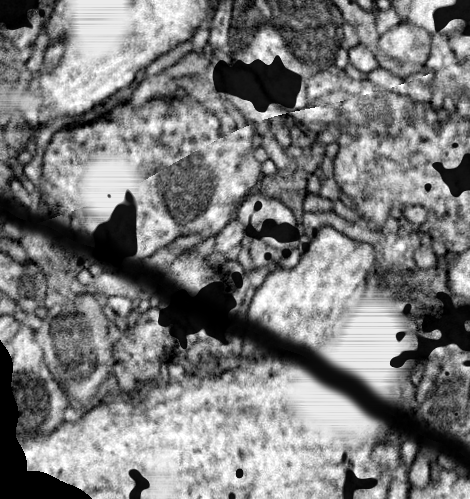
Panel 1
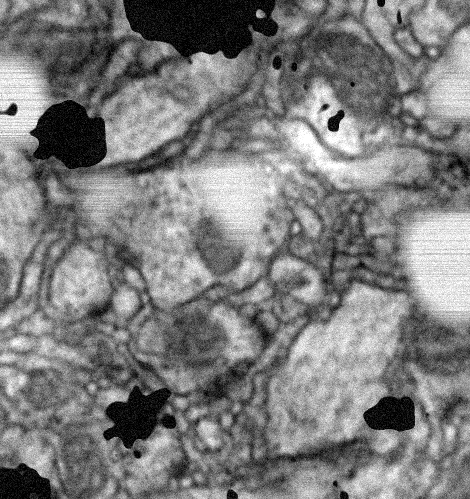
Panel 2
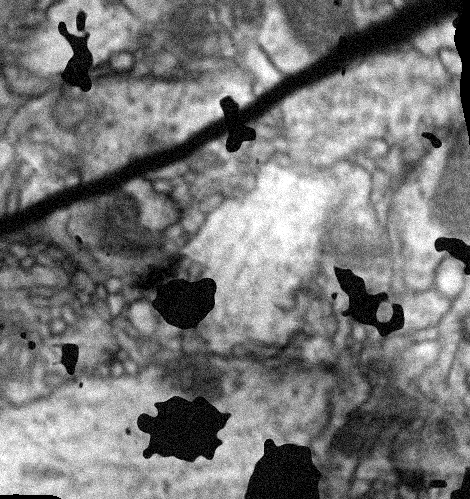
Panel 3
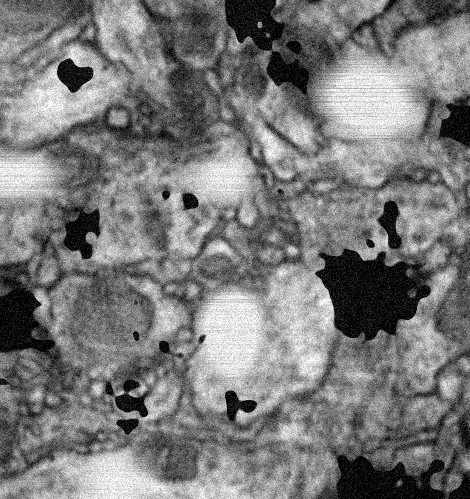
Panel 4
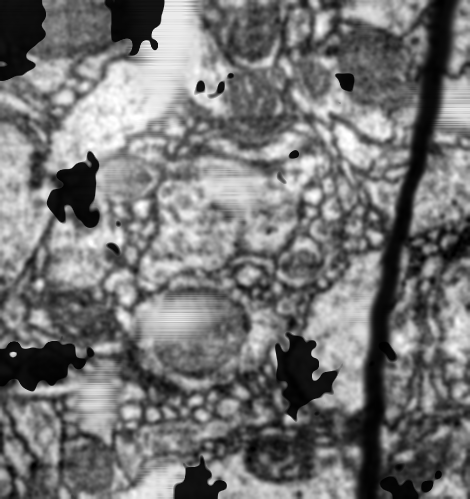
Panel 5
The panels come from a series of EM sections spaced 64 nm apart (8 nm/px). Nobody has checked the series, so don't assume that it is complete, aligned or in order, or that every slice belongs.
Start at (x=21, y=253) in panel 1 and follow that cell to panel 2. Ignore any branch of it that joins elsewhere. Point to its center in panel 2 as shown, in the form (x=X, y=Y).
(x=6, y=357)

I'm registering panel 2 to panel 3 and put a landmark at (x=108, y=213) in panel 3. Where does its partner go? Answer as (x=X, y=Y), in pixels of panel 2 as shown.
(x=168, y=330)

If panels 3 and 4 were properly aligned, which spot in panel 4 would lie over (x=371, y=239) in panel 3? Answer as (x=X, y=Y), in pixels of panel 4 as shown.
(x=377, y=343)

